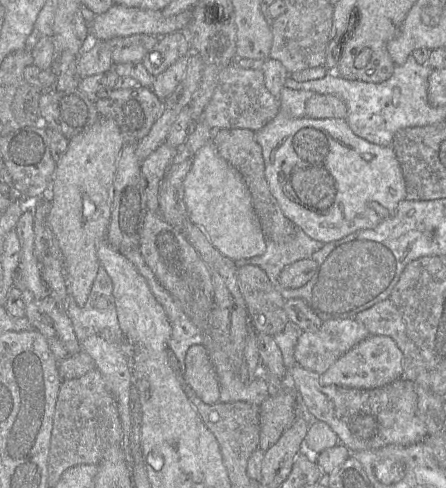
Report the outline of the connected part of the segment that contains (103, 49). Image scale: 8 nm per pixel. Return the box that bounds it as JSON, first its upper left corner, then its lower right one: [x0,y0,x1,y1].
[77,33,113,78]

